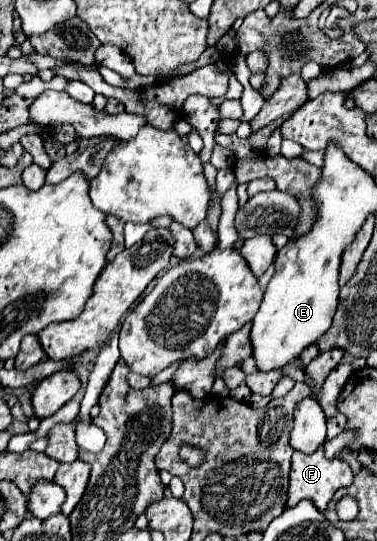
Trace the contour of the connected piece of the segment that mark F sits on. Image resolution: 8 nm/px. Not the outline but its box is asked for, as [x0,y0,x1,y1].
[287,446,353,512]

